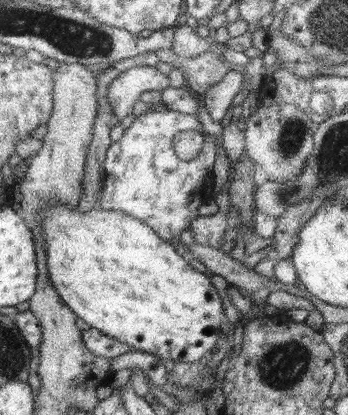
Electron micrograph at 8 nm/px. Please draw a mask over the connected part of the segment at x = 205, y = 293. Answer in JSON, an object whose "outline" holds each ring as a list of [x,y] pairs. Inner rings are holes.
{"outline":[[[47,200],[41,204],[42,214],[42,230],[44,231],[44,238],[46,239],[47,255],[47,275],[49,281],[53,282],[59,291],[63,300],[72,308],[72,310],[80,316],[83,321],[89,323],[91,328],[100,330],[101,333],[114,337],[119,341],[125,342],[129,349],[142,351],[143,353],[152,353],[159,359],[172,359],[174,362],[183,361],[193,363],[207,355],[209,351],[215,349],[219,337],[221,337],[221,319],[225,317],[223,307],[221,307],[221,297],[217,293],[217,289],[213,287],[211,279],[199,271],[195,271],[177,251],[173,245],[161,241],[160,234],[152,226],[145,225],[145,222],[139,221],[135,217],[123,212],[115,212],[115,210],[99,210],[94,208],[91,212],[79,212],[79,209],[69,210],[65,208],[61,202],[55,200]]]}

